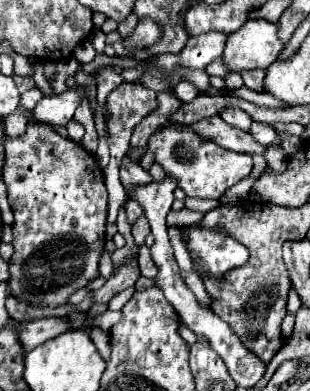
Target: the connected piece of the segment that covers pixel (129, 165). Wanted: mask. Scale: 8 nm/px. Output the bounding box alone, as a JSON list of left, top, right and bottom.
[120,158,152,186]

